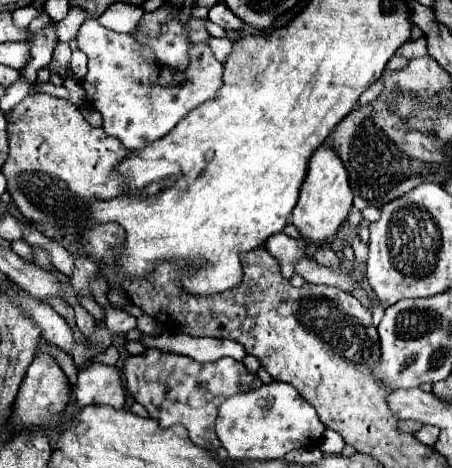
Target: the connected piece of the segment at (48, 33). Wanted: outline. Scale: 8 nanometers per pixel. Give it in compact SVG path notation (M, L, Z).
M48 23L48 27L44 29L42 35L36 35L34 41L32 41L32 59L30 59L30 65L22 71L22 77L32 85L36 81L36 71L42 69L42 67L48 67L50 59L52 59L52 51L54 51L54 45L58 43L58 37L54 33L54 27L52 23Z

